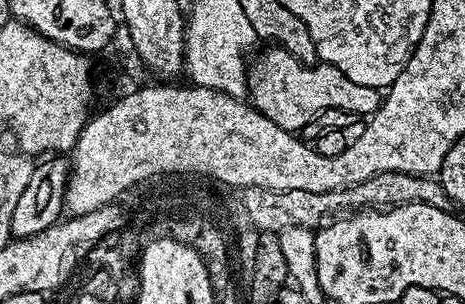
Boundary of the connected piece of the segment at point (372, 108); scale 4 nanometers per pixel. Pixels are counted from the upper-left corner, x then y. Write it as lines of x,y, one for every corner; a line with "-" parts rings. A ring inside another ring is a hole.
276,46
266,47
266,52
247,68
247,96
257,111
262,112
275,126
297,134
323,110
347,110
361,118
377,111
382,93
371,86
351,82
343,70
318,62
314,65
299,62
290,52

